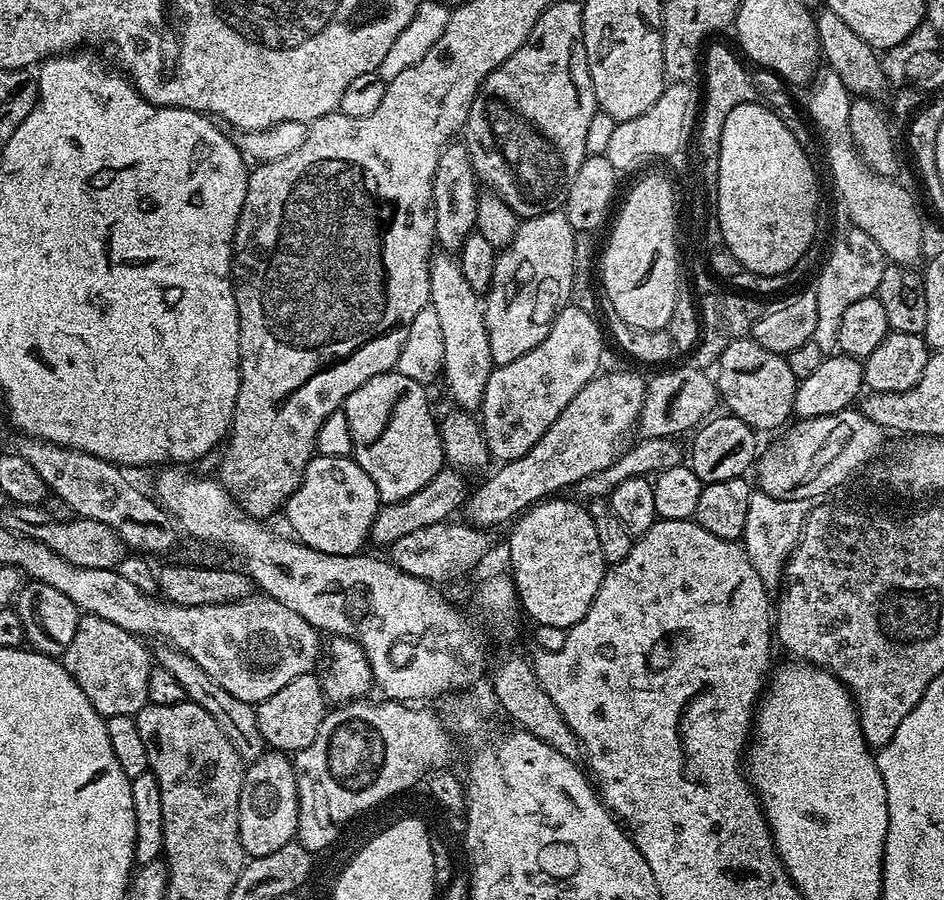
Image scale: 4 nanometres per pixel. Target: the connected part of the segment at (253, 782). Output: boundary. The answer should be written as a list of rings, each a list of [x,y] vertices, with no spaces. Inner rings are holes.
[[[264,751],[244,769],[238,826],[245,853],[249,857],[274,854],[274,850],[293,843],[299,813],[296,769],[293,761],[283,752]]]

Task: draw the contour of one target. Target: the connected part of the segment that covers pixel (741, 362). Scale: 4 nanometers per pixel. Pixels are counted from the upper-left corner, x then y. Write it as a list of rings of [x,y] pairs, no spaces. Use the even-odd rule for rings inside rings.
[[[745,338],[730,342],[730,346],[722,350],[719,368],[720,373],[714,376],[719,399],[723,407],[725,404],[731,415],[742,418],[746,426],[763,434],[775,428],[783,429],[793,419],[798,381],[790,370],[787,356],[774,354],[766,350],[766,346],[758,346],[758,342]]]

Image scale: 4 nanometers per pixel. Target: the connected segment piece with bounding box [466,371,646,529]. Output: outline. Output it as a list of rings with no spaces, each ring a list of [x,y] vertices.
[[[606,372],[574,394],[570,406],[558,414],[550,430],[522,458],[501,463],[493,476],[486,477],[477,488],[475,485],[466,501],[467,519],[473,525],[481,529],[507,525],[533,504],[555,497],[562,488],[569,489],[598,470],[606,470],[620,457],[629,443],[628,435],[639,425],[646,380],[632,372]]]

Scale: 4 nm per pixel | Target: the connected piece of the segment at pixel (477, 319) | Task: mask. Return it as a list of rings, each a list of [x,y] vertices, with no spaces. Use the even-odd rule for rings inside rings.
[[[440,250],[429,259],[430,294],[428,302],[438,314],[438,323],[442,330],[442,350],[444,366],[442,377],[457,409],[479,409],[486,382],[494,367],[490,358],[490,340],[486,338],[486,324],[481,297],[470,290],[470,282],[462,274],[459,263],[449,253]]]

